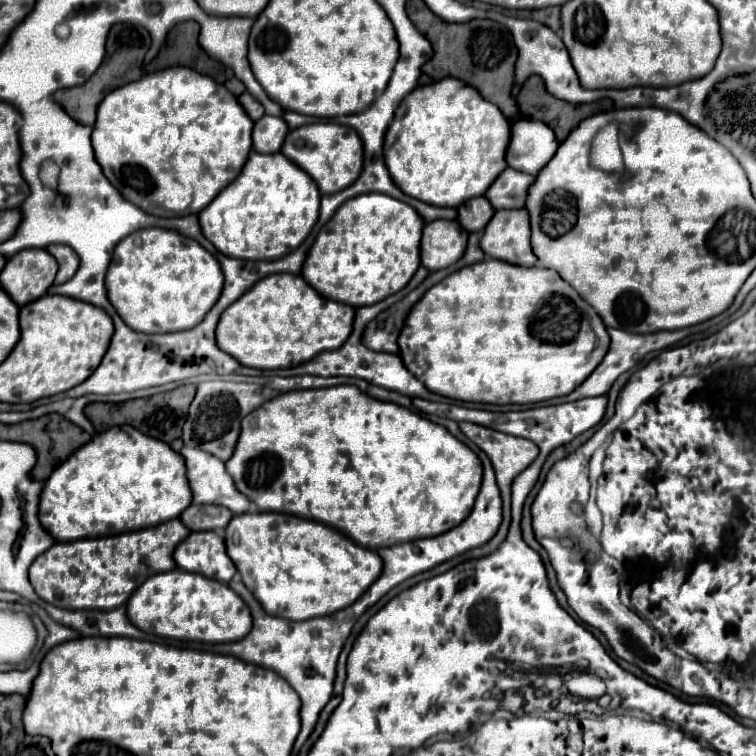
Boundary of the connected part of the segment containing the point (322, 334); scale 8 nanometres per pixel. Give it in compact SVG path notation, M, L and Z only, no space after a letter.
M278 273L254 283L238 301L224 309L216 345L246 367L286 369L310 361L322 351L338 349L354 323L354 307L320 297L300 275Z

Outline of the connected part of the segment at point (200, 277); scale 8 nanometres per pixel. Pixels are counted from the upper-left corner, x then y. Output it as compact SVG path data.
M140 229L124 237L106 273L108 299L122 321L138 333L192 329L222 293L222 269L200 243L170 229Z

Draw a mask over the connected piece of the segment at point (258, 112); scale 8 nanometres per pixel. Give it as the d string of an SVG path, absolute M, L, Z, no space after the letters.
M242 93L242 95L238 97L238 101L240 101L240 105L246 109L246 113L248 113L248 117L250 117L252 121L258 121L258 117L264 115L264 107L262 107L250 93Z

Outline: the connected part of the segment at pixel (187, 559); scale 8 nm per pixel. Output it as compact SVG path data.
M214 531L190 533L186 541L174 549L174 561L184 571L202 573L222 583L228 583L236 573L234 563L226 555L224 539Z

